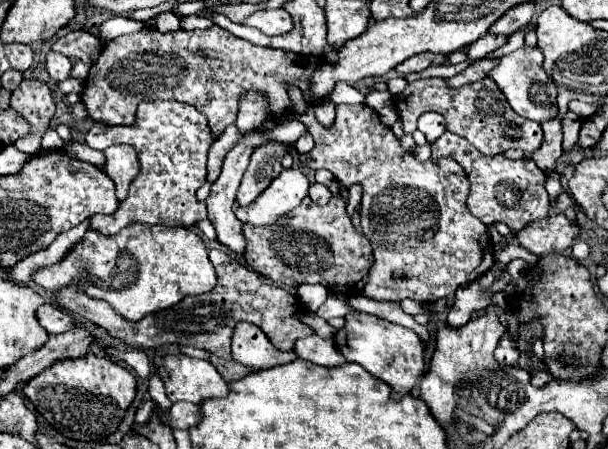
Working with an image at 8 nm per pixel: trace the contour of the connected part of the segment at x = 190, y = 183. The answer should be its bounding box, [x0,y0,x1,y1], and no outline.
[87,101,215,235]

